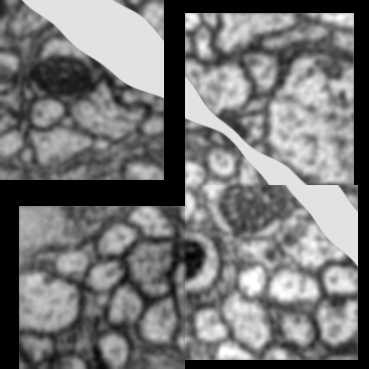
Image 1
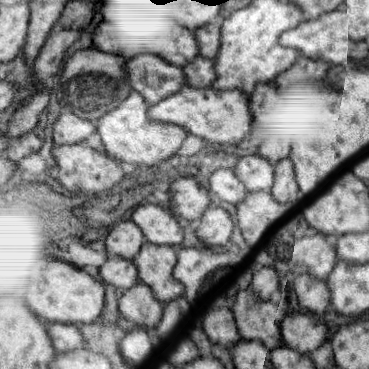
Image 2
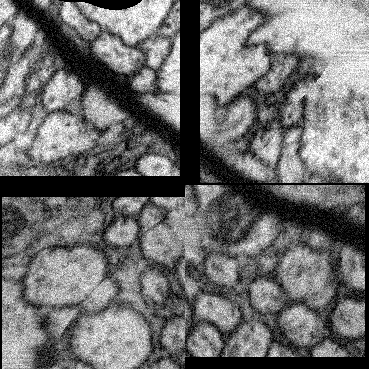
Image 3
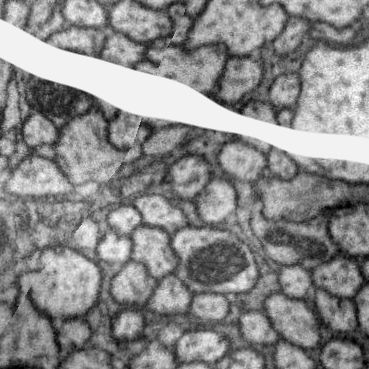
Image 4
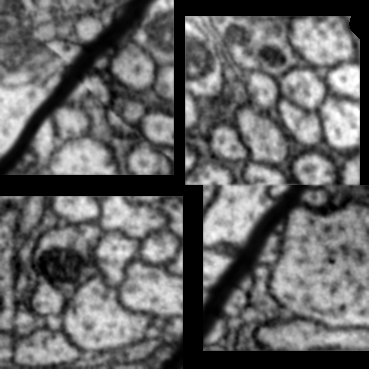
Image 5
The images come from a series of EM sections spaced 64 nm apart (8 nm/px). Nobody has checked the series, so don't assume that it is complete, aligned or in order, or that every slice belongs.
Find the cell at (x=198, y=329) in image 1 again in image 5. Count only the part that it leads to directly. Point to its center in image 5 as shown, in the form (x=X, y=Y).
(x=226, y=142)

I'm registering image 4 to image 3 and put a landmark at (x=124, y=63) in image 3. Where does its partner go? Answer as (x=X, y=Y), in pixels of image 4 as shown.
(x=155, y=28)

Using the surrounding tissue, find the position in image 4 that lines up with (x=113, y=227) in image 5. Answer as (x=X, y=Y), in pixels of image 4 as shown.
(x=112, y=33)

